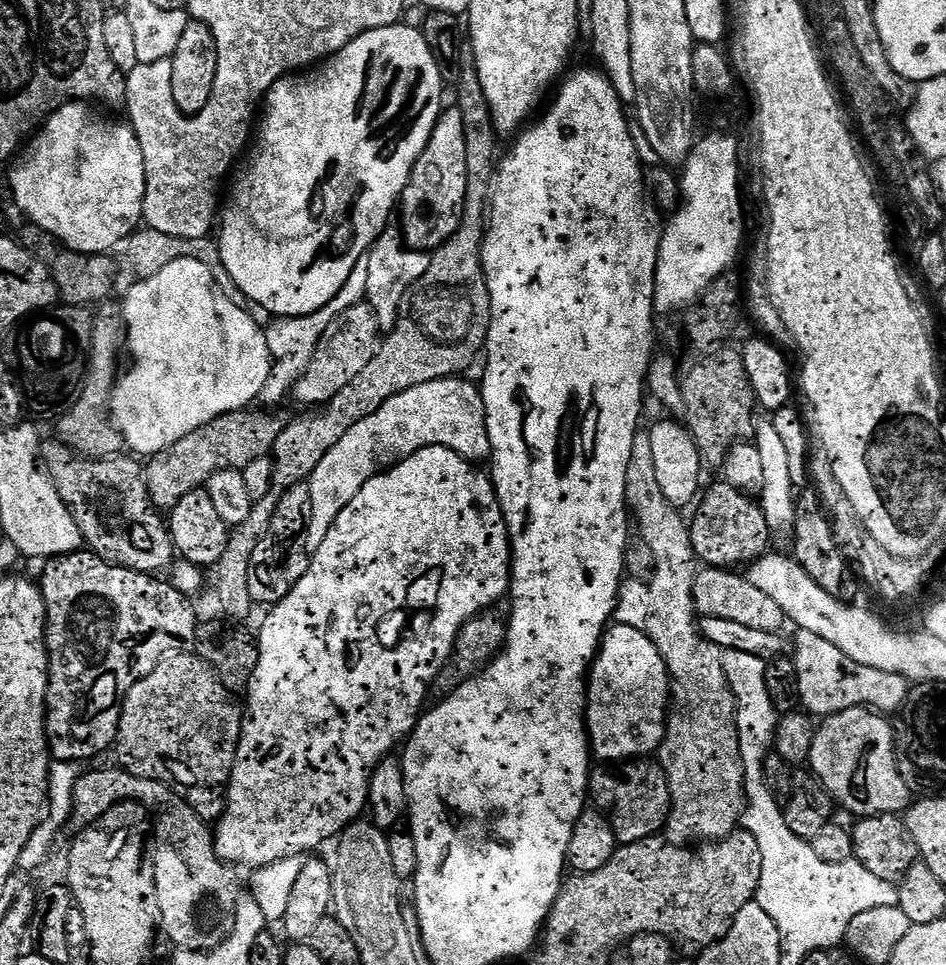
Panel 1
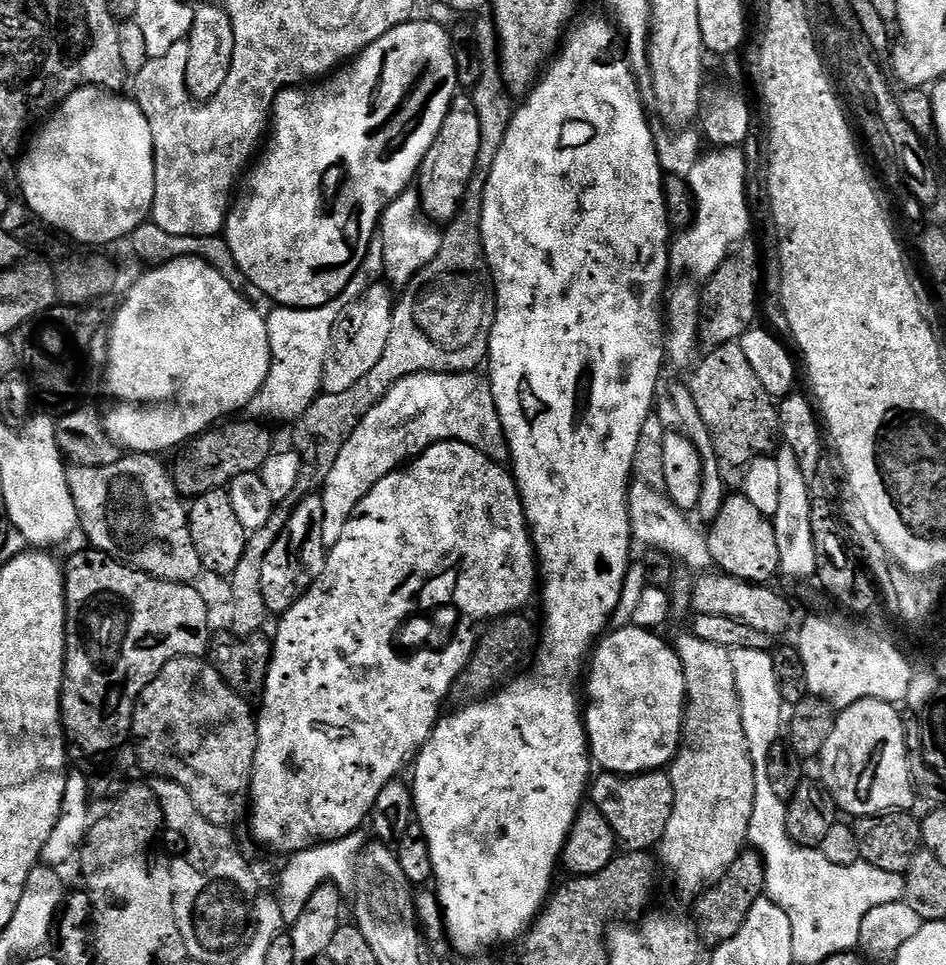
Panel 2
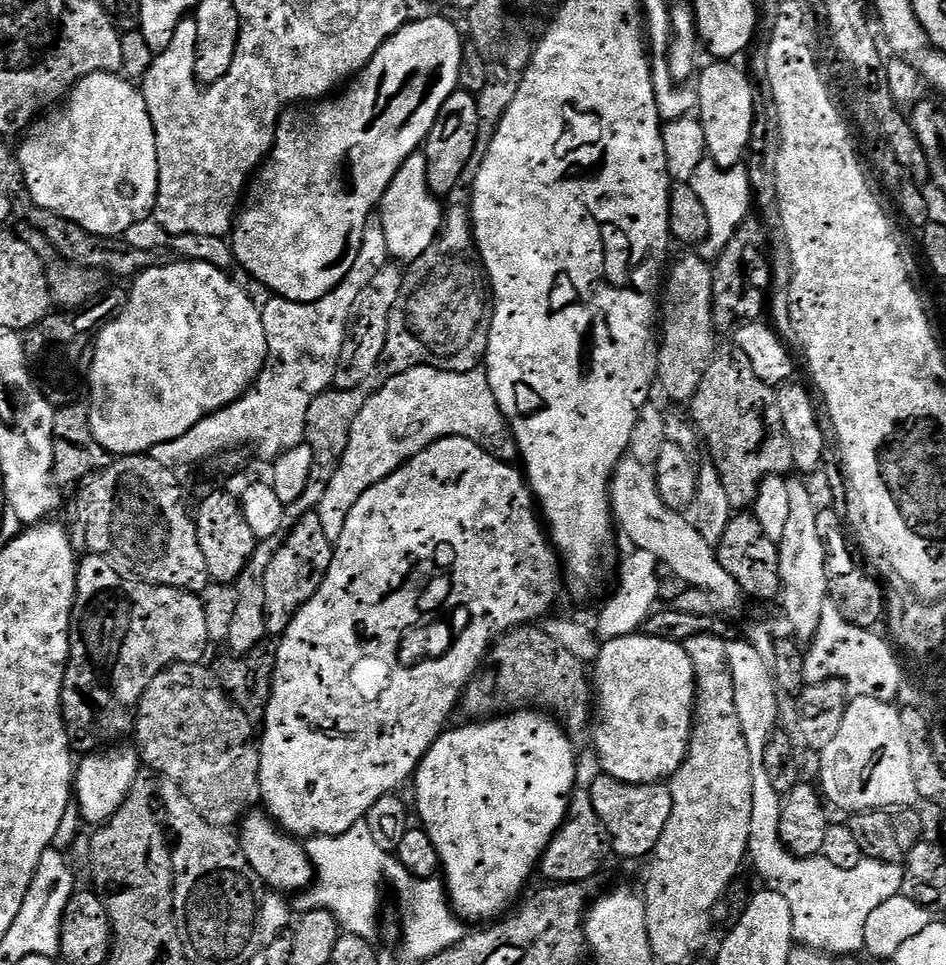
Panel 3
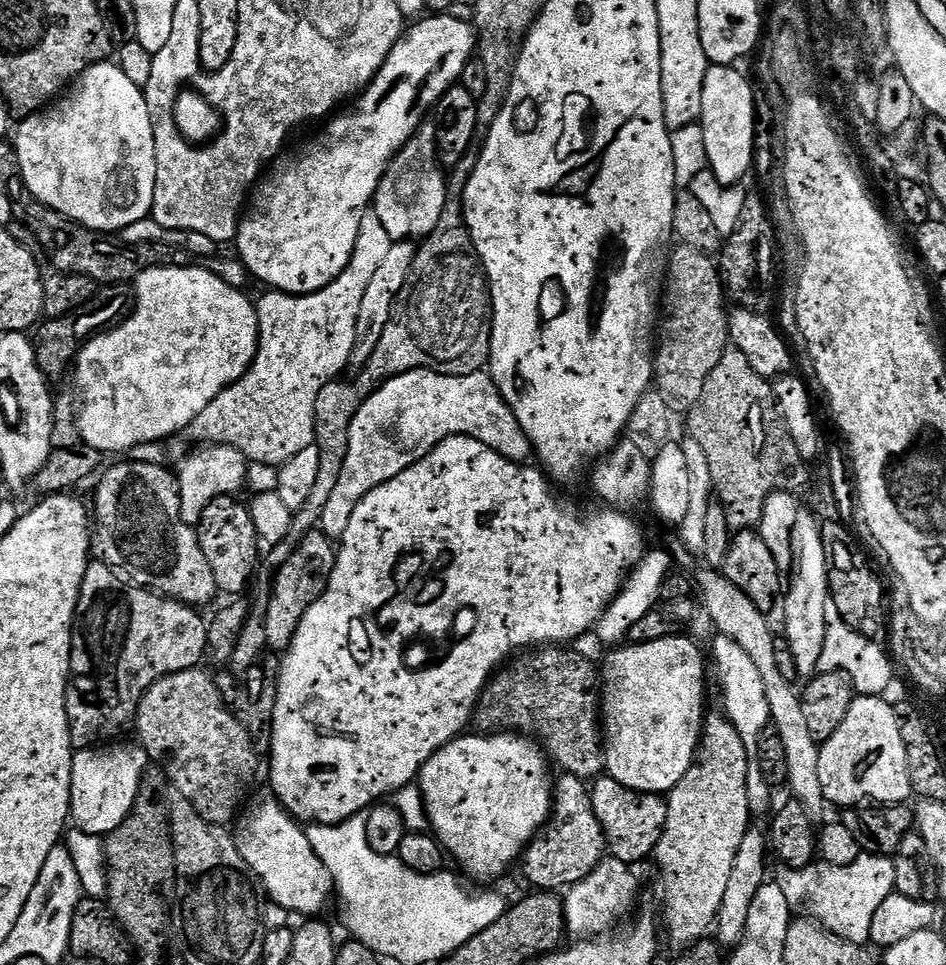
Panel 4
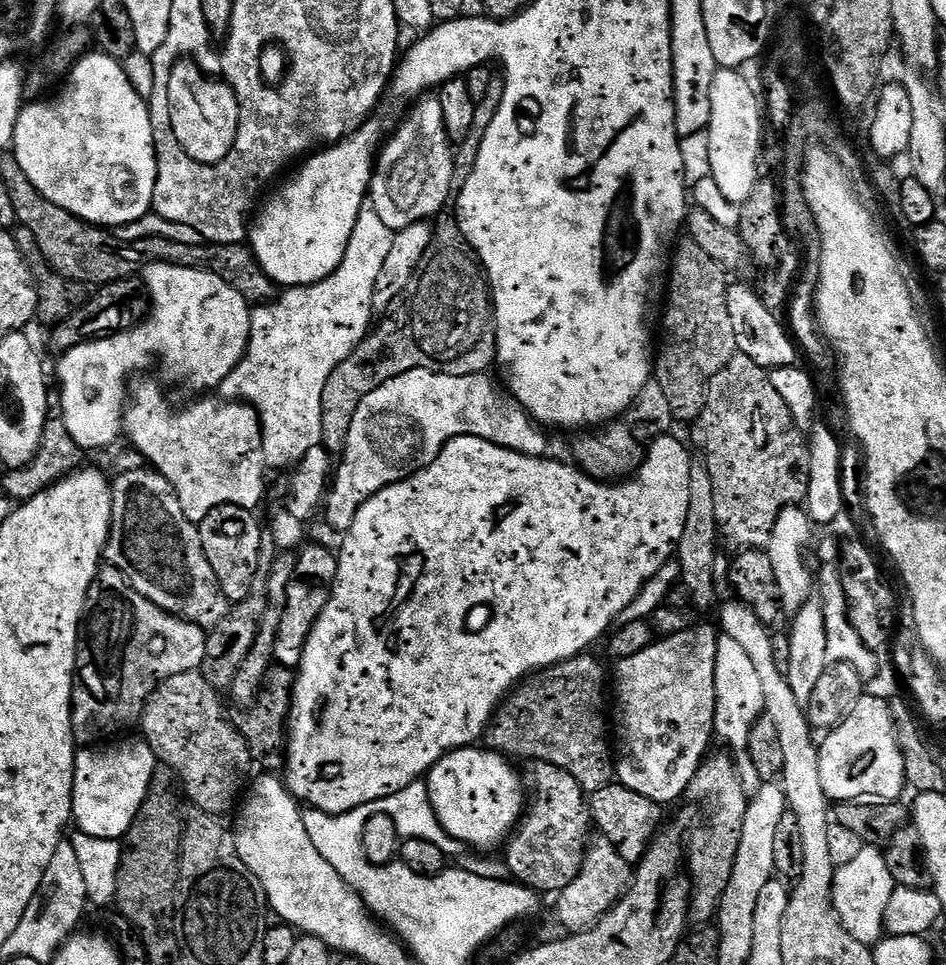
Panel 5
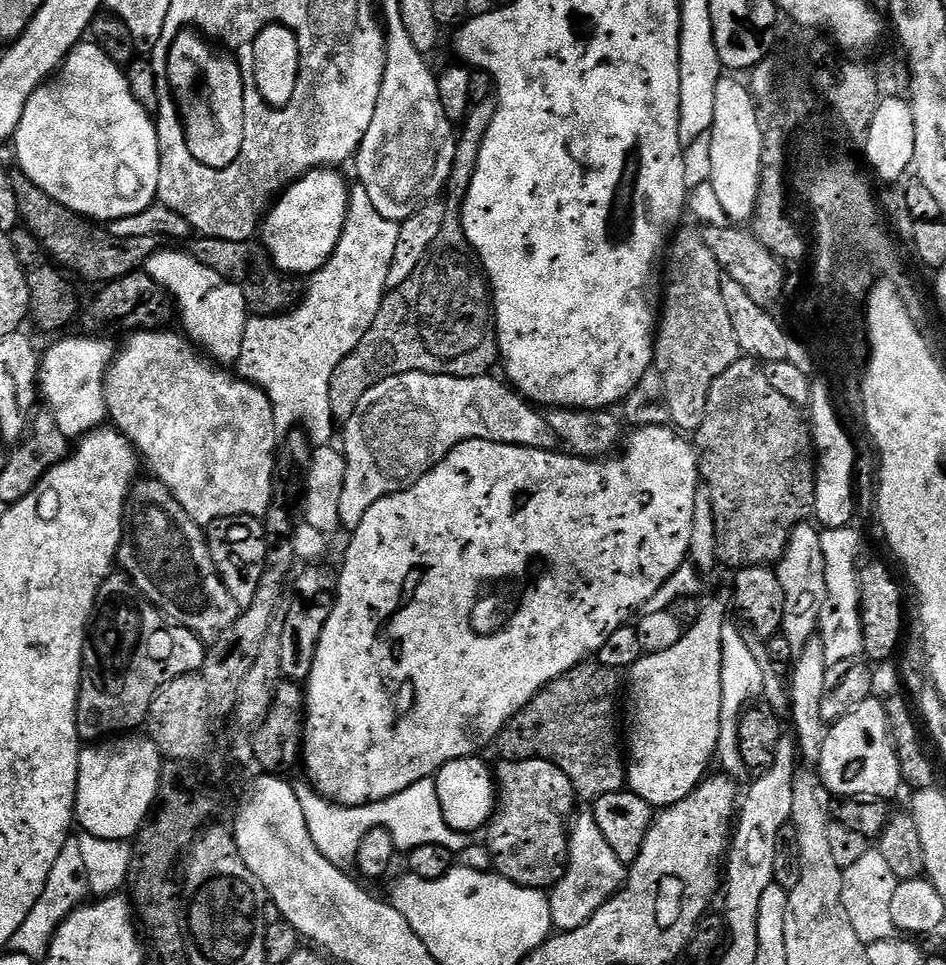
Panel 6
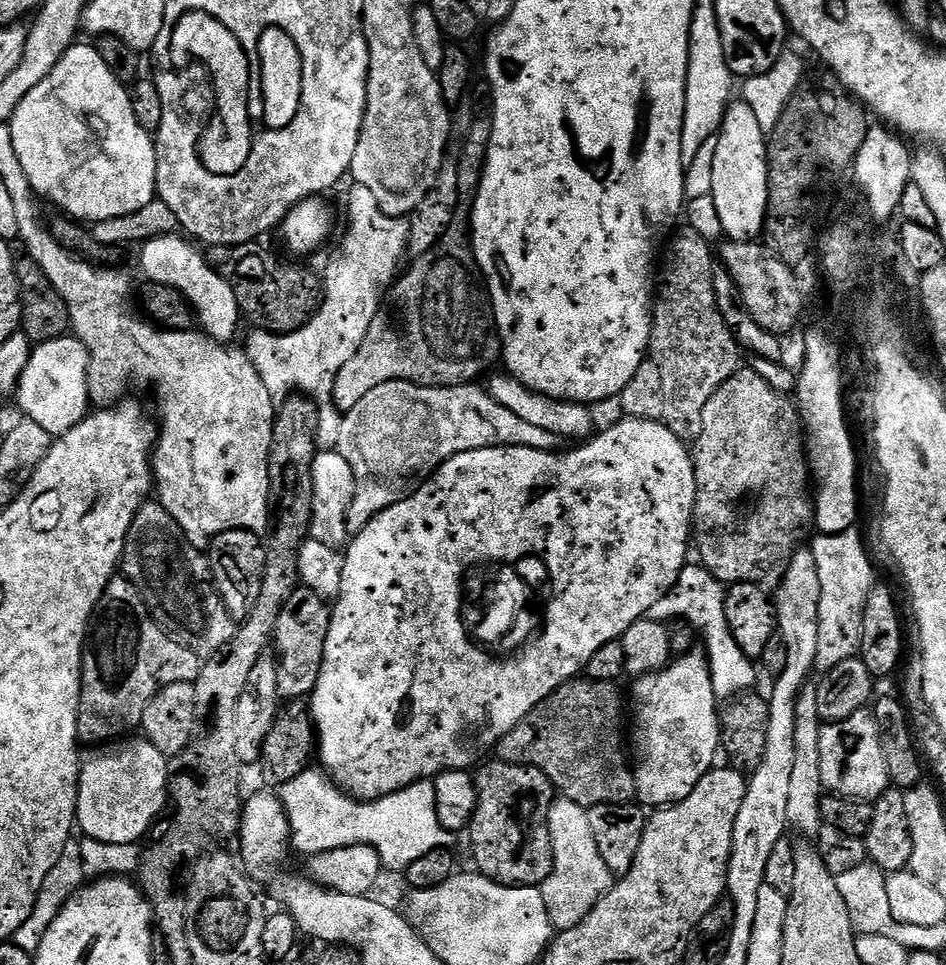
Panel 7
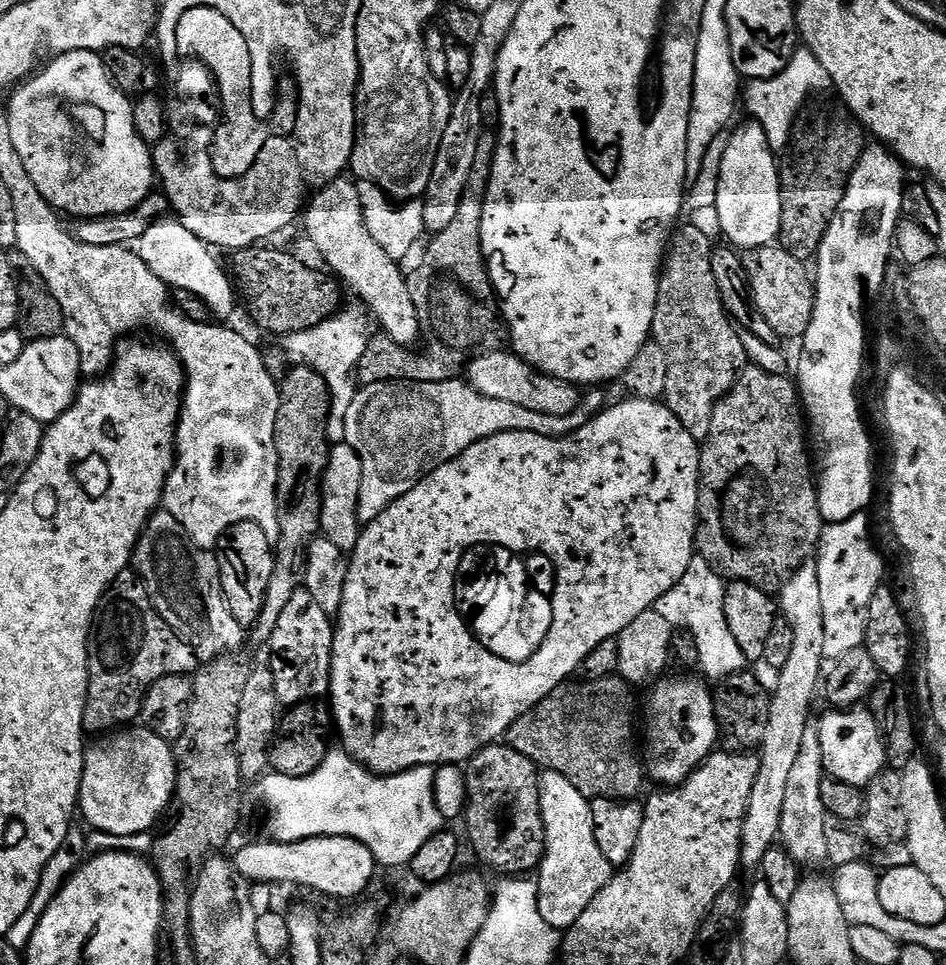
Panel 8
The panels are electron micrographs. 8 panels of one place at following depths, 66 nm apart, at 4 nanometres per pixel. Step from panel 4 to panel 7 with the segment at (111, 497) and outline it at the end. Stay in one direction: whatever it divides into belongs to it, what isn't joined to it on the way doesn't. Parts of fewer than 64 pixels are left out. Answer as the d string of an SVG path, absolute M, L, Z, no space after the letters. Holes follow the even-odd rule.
M146 502L134 514L134 522L126 534L122 572L125 572L148 595L146 600L150 605L150 611L161 625L169 629L177 628L172 630L192 636L190 644L193 649L211 654L217 652L222 646L226 646L230 638L234 638L238 624L228 613L228 607L220 597L207 555L197 545L189 542L188 535L182 530L182 526L178 526L178 522L158 502Z

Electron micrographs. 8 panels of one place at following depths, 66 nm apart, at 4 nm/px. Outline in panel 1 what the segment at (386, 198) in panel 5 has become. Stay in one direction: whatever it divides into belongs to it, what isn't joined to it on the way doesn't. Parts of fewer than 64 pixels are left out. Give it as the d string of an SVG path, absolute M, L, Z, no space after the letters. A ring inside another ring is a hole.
M392 231L381 232L366 257L366 268L368 264L368 281L364 284L365 290L368 291L366 300L375 309L376 317L380 319L380 327L384 330L395 327L412 288L428 273L432 265L432 256L429 253L417 252L415 248L408 247L403 235L399 231Z

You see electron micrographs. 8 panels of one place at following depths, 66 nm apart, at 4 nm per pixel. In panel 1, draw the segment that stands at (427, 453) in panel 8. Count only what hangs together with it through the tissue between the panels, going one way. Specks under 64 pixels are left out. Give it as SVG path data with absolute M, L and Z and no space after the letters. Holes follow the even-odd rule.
M449 378L447 380L435 380L426 382L422 386L414 386L394 398L390 398L370 418L358 422L330 454L322 460L318 470L310 477L312 493L314 494L314 519L315 529L314 538L316 542L326 538L326 534L336 525L336 520L340 517L340 512L370 482L381 472L389 469L394 464L401 464L406 458L410 458L418 450L429 448L430 446L442 446L458 453L466 460L479 462L487 461L491 457L492 442L491 434L488 432L488 415L484 409L484 397L481 389L476 388L468 378Z

